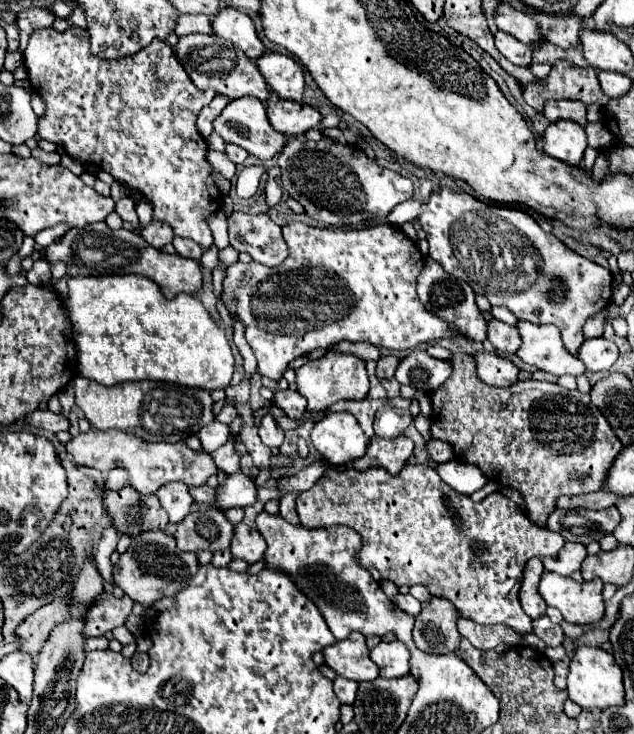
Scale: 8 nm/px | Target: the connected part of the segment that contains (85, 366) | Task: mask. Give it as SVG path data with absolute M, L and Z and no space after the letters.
M142 275L72 277L68 281L68 317L76 345L80 377L100 385L124 381L162 381L194 389L226 389L232 379L234 357L230 345L198 297L166 299L158 285Z

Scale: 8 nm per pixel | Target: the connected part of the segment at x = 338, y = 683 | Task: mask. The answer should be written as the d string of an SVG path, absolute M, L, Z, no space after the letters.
M336 677L336 679L334 679L334 693L336 693L336 697L340 699L340 703L352 705L354 699L356 699L358 686L359 683L350 681L350 679L342 679L342 677Z

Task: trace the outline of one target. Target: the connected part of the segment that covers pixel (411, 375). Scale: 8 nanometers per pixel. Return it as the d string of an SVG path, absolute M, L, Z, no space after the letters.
M412 351L404 357L396 369L396 379L402 385L410 385L424 393L432 393L450 377L450 361L430 357L426 351Z

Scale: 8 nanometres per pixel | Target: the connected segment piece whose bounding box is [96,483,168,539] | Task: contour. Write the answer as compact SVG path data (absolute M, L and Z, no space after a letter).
M98 485L104 513L110 517L112 525L118 533L128 537L138 537L144 531L166 529L168 517L166 511L158 505L156 495L146 497L138 493L134 487L126 485L120 491L110 491L106 485Z

